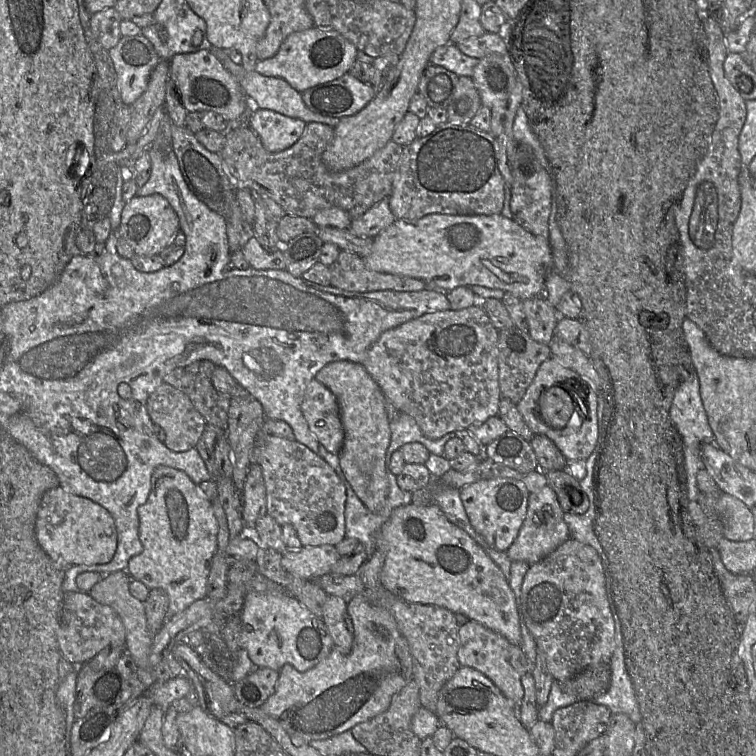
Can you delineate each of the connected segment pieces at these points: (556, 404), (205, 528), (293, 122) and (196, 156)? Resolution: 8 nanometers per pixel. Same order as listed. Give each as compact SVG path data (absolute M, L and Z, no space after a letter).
M553 386L541 394L539 410L547 426L555 430L562 430L567 426L575 406L569 392Z
M168 466L154 469L149 497L138 507L137 512L143 551L129 560L128 572L132 578L142 582L150 590L159 588L167 593L169 597L167 621L193 602L206 598L211 563L218 551L218 523L210 501L201 494L198 485L183 471Z
M255 109L247 113L247 125L260 138L262 145L269 152L280 152L296 143L305 129L306 123L268 109Z
M171 124L171 149L175 153L182 176L188 188L211 210L224 218L229 217L235 201L235 183L226 174L219 153L207 150L186 126Z

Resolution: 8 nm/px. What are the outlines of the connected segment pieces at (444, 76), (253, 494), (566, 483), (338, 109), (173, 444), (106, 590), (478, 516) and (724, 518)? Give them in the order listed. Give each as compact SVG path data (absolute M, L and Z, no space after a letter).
M429 64L420 79L418 93L429 107L446 109L459 76L442 66Z
M254 462L247 473L243 497L243 520L245 525L255 527L256 521L267 514L266 486L261 466Z
M568 470L544 472L547 485L553 489L566 514L581 515L589 507L589 500L579 481L576 480Z
M349 73L301 93L304 104L312 112L337 119L358 113L375 94L371 84L365 84Z
M163 382L148 398L147 411L154 424L159 425L166 434L165 446L174 452L185 452L196 445L207 425L205 418L194 407L189 397Z
M116 571L97 582L89 594L97 602L111 607L122 620L126 631L126 650L131 654L139 668L149 666L149 656L153 644L153 635L147 627L144 602L136 599L130 593L130 576L127 571Z
M512 478L480 480L460 489L460 498L471 525L489 546L501 552L508 551L521 530L529 494L521 481Z
M720 494L716 513L723 523L724 537L731 541L748 541L755 538L755 521L750 509L738 498Z

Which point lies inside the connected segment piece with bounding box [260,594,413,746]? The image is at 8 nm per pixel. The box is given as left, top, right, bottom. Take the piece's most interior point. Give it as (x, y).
(341, 691)

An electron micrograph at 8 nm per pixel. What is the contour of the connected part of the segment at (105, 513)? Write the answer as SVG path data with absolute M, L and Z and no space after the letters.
M61 486L42 496L35 535L41 548L60 566L106 564L117 549L117 530L110 512L88 498L66 492Z

